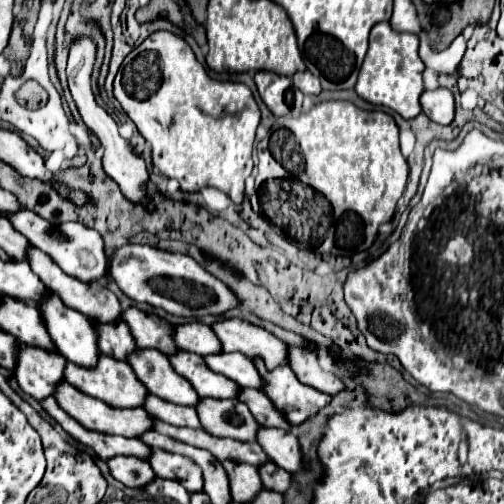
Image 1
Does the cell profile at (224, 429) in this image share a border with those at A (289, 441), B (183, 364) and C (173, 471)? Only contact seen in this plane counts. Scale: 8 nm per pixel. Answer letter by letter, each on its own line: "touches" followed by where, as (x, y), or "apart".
A: touches (255, 432)
B: touches (217, 397)
C: apart

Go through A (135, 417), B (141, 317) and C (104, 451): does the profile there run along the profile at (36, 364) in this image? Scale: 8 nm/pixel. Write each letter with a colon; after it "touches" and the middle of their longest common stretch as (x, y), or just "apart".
A: touches (55, 384)
B: apart
C: touches (44, 397)

